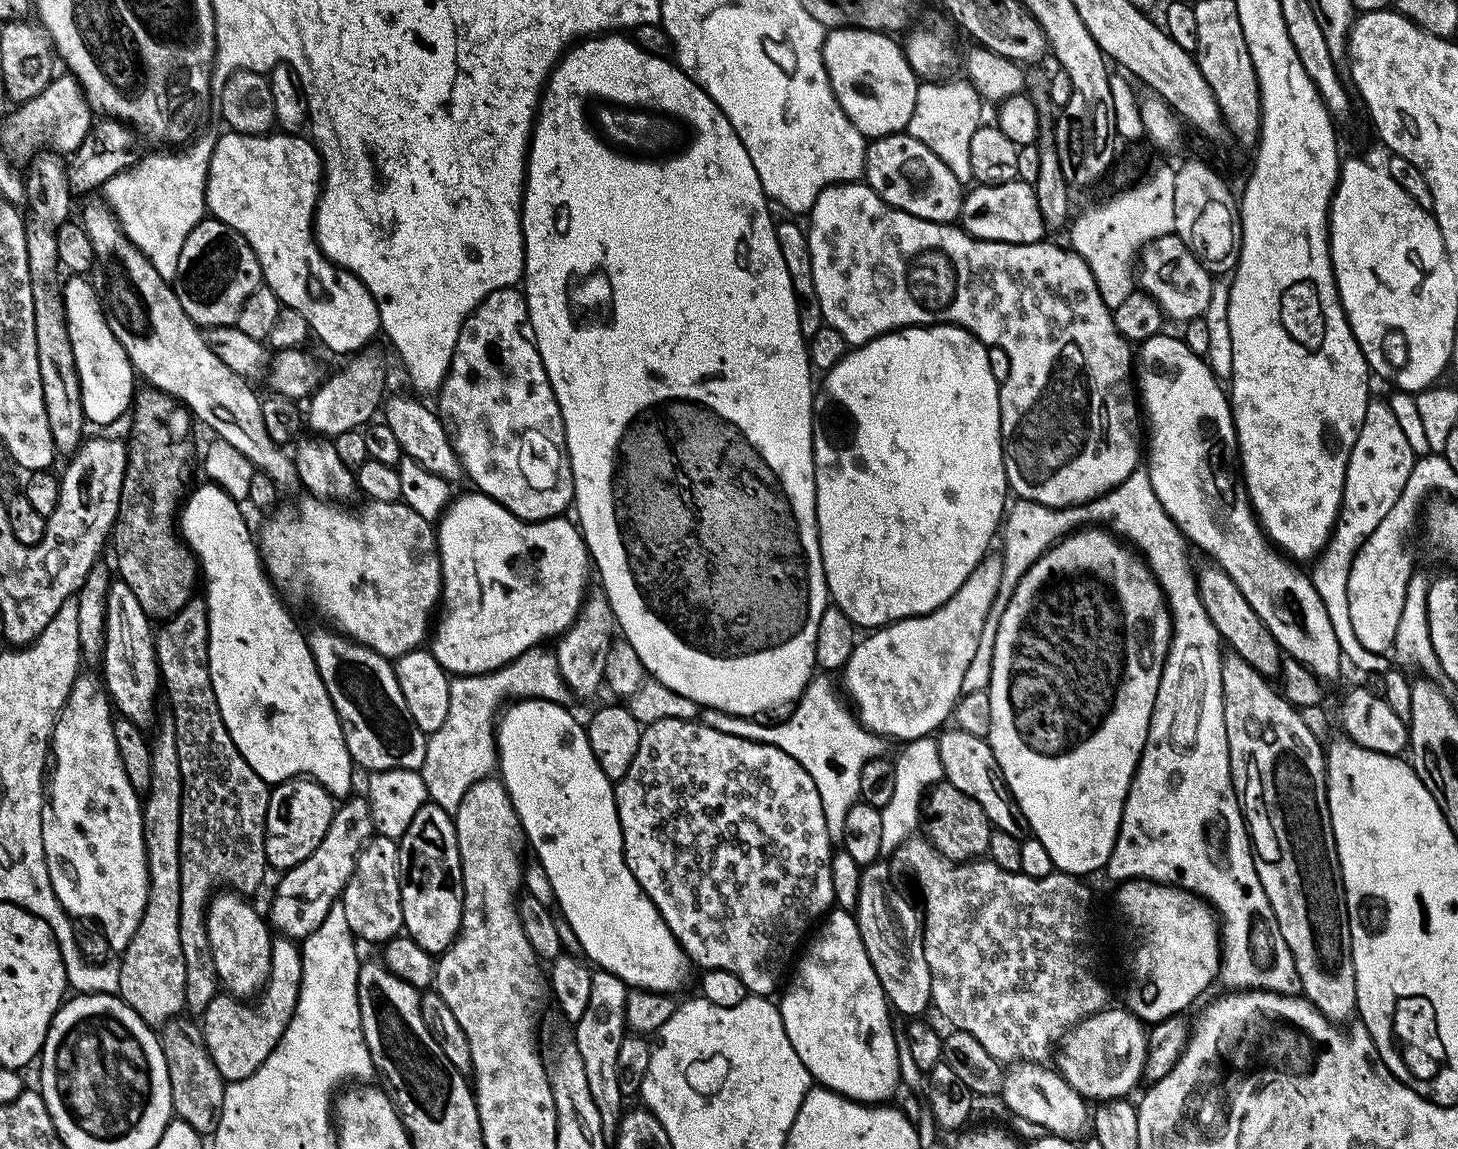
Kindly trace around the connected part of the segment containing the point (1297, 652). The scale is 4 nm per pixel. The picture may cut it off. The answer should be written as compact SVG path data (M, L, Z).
M1161 334L1139 345L1134 380L1138 385L1147 431L1148 428L1152 431L1152 437L1146 440L1146 475L1166 514L1191 543L1193 540L1198 547L1212 555L1211 561L1227 573L1238 590L1242 590L1246 602L1254 606L1254 614L1262 618L1266 630L1274 634L1281 649L1291 659L1307 664L1321 681L1334 679L1342 665L1342 653L1338 638L1334 635L1334 626L1330 626L1326 606L1322 606L1322 598L1318 598L1311 575L1305 569L1303 572L1300 569L1303 567L1293 563L1265 536L1256 513L1252 511L1248 489L1238 471L1238 445L1230 396L1225 389L1224 392L1220 389L1223 388L1221 381L1212 373L1207 359L1201 353L1199 356L1190 345L1183 344L1178 337Z

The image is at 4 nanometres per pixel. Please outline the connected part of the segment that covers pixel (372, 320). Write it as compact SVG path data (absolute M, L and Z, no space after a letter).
M279 130L273 131L267 135L247 136L244 133L225 131L225 136L217 135L213 146L213 154L209 162L208 183L205 186L205 202L207 211L211 213L215 219L220 220L226 226L233 228L238 234L242 234L242 238L246 238L246 242L254 250L254 254L260 263L260 275L263 283L270 290L274 290L274 294L278 294L281 305L285 308L293 308L298 311L308 323L309 333L313 337L317 336L326 347L332 352L348 352L347 354L356 354L361 350L369 347L368 343L375 338L376 332L381 331L380 315L378 314L378 306L374 302L374 298L370 294L370 290L366 290L366 286L352 272L346 271L344 268L338 268L332 261L324 257L320 247L316 244L314 235L314 217L316 214L316 203L320 198L320 190L322 187L322 161L320 152L316 149L315 143L307 135L304 134L285 134Z

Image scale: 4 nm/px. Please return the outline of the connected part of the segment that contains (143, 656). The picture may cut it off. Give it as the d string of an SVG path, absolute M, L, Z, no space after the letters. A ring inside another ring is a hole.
M116 578L109 583L108 601L104 604L104 672L102 683L119 715L125 716L140 729L147 729L156 712L156 691L160 692L162 681L156 661L154 624L130 586Z

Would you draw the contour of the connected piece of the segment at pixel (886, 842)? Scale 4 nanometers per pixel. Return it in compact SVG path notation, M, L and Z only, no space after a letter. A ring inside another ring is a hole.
M923 736L909 740L897 756L894 756L894 794L890 802L880 808L882 814L882 853L894 854L921 827L922 805L926 793L944 780L942 758L938 752L937 737Z

